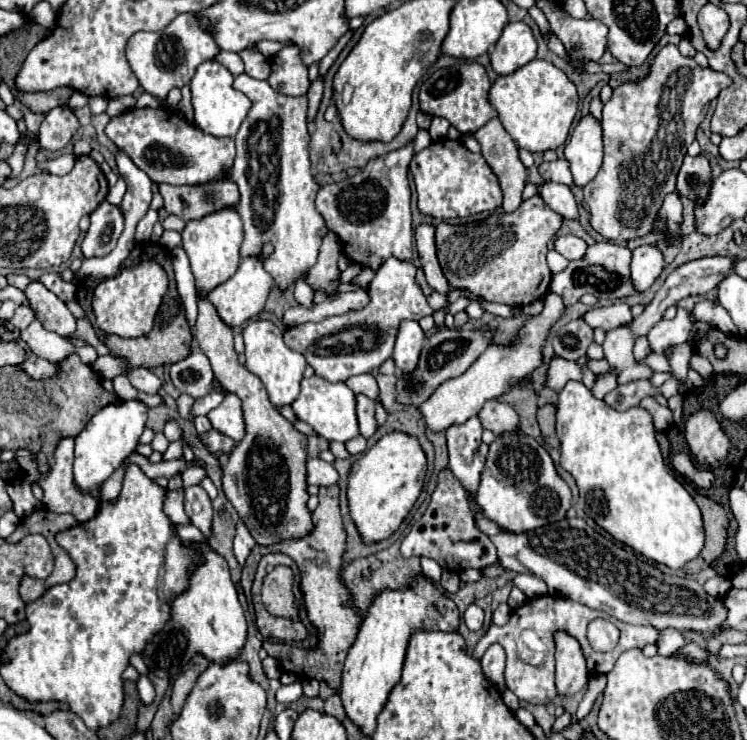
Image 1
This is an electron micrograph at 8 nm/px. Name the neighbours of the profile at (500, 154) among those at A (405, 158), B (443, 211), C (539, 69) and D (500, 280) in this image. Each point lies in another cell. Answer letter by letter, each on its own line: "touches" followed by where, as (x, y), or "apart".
A: apart
B: touches (495, 175)
C: touches (508, 133)
D: touches (514, 209)

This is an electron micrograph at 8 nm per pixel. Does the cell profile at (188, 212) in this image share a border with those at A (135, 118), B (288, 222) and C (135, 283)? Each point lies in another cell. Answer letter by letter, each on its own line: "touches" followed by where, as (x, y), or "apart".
A: touches (193, 184)
B: touches (237, 189)
C: apart

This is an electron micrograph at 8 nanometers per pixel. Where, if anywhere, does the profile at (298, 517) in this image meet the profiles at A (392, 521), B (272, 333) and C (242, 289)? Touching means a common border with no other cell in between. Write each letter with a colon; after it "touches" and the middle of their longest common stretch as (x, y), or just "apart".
A: apart
B: touches (263, 387)
C: touches (218, 313)

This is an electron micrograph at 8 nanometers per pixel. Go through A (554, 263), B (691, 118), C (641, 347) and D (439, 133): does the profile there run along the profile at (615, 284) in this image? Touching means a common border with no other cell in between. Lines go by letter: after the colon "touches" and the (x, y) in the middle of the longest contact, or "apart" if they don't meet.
A: touches (562, 271)
B: touches (615, 242)
C: apart
D: apart

